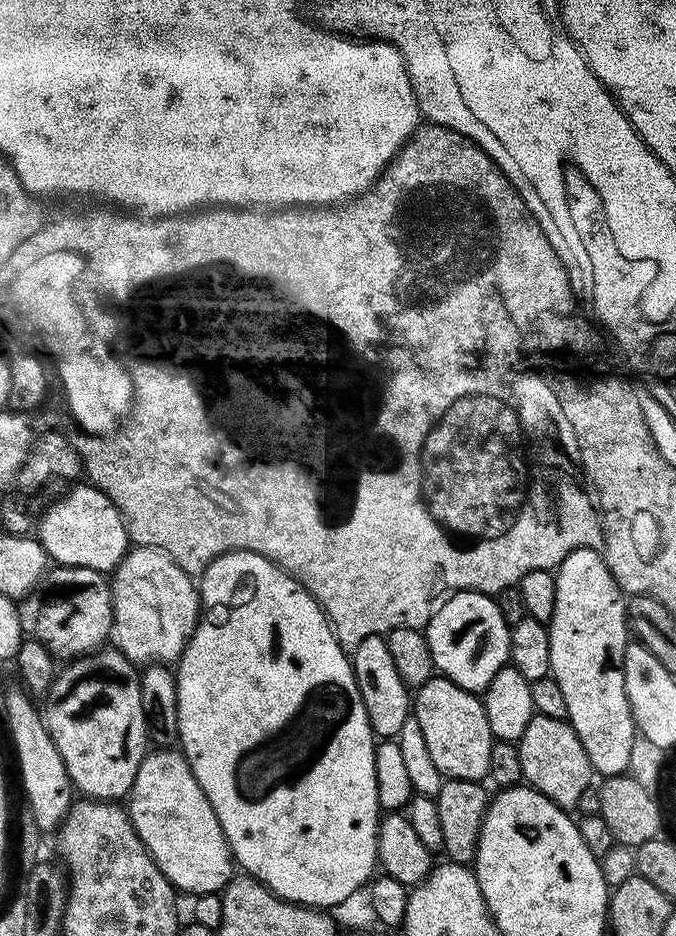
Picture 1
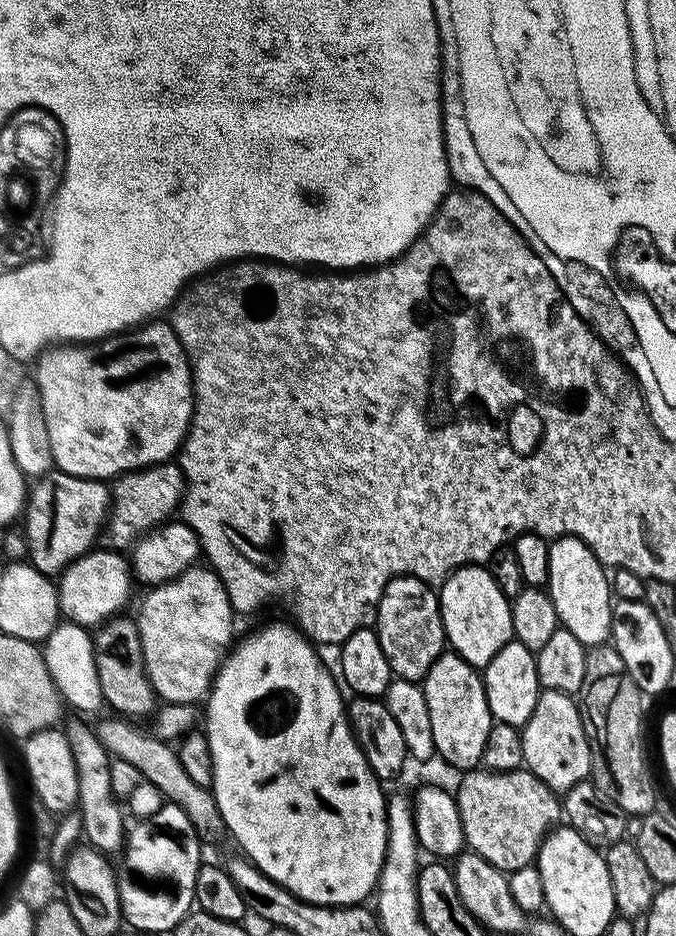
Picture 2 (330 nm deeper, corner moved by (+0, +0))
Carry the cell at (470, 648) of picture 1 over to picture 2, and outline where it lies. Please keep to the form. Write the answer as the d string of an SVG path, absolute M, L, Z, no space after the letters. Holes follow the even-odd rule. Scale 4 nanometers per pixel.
M469 564L450 573L439 585L438 595L444 635L451 651L473 668L483 670L494 654L498 654L498 650L502 650L502 646L513 639L509 597L502 594L487 567L479 564Z

